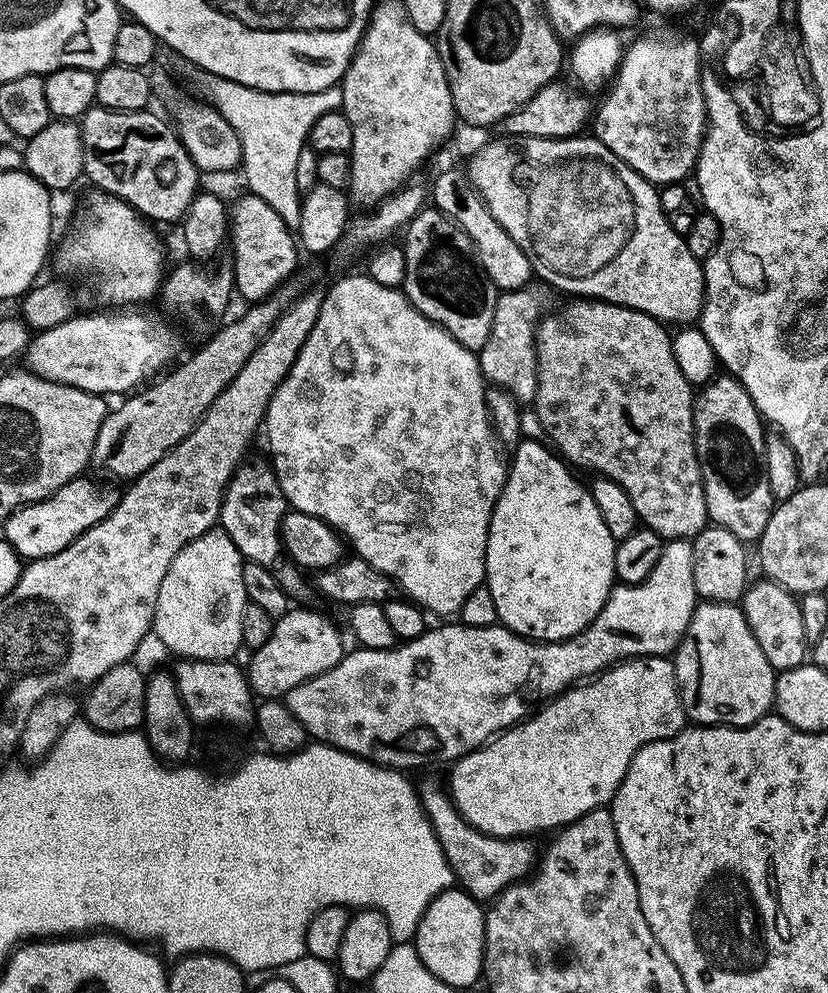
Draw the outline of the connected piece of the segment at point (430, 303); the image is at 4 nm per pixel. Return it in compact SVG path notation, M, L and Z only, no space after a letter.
M424 206L406 225L402 247L406 258L406 278L402 291L419 312L432 320L440 328L444 328L462 346L470 351L479 353L482 346L486 346L486 338L490 334L490 326L494 318L494 306L498 289L491 280L482 275L473 253L470 251L468 236L461 232L444 213L435 206Z

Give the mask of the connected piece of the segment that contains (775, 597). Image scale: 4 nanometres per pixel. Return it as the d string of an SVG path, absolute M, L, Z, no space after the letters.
M760 578L757 584L756 581L749 583L744 589L742 607L754 638L758 638L758 646L762 646L762 654L766 654L770 666L776 669L777 673L805 663L810 644L805 640L802 630L800 601L793 593L787 592L781 584L770 579Z

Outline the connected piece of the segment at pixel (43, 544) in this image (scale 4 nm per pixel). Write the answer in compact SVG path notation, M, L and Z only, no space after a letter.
M74 479L59 488L53 496L47 496L37 504L25 504L8 517L2 526L3 539L8 540L14 551L25 561L31 562L50 554L58 554L58 550L74 542L74 538L111 514L116 506L117 493L107 492L94 481L84 479Z

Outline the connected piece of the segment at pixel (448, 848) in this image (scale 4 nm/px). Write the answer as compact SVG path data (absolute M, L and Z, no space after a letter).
M432 780L426 781L424 785L421 783L418 795L424 814L428 817L430 826L446 854L449 866L452 867L452 875L468 895L473 896L478 902L488 902L503 888L508 888L529 875L534 864L531 839L488 836L485 832L470 826L460 816L443 783L435 784Z

